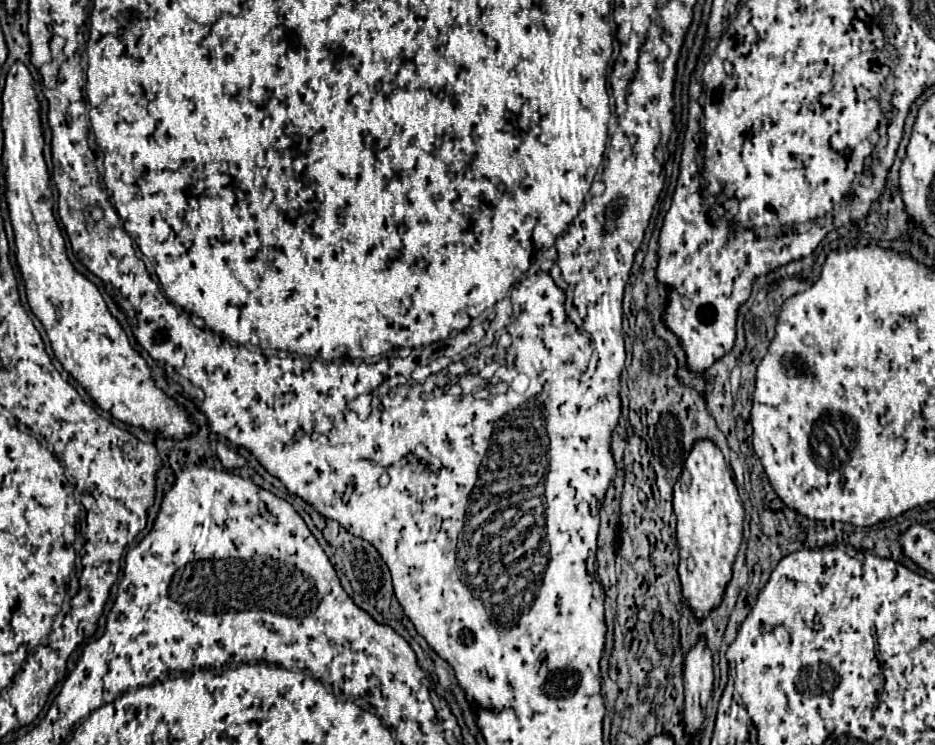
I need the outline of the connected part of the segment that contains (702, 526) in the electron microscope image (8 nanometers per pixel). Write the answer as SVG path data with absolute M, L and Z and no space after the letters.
M700 440L694 444L684 464L684 472L674 486L674 512L678 518L678 574L684 604L692 608L696 620L704 620L712 608L720 606L726 584L732 580L732 564L742 542L744 526L744 508L732 474L722 452L710 440Z

